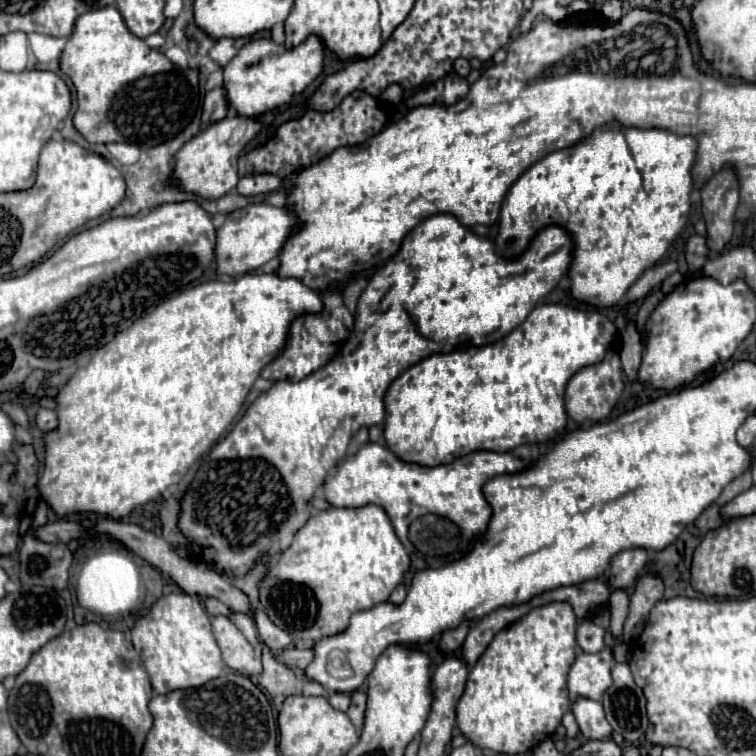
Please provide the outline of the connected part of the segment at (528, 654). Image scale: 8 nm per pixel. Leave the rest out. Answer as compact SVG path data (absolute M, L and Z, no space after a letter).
M550 603L532 609L514 625L502 629L470 671L466 691L456 707L458 729L478 749L490 749L494 753L504 755L518 755L526 753L526 749L528 751L534 749L536 745L554 735L554 731L562 723L564 713L570 709L566 677L570 665L574 663L574 657L576 657L576 617L570 605Z

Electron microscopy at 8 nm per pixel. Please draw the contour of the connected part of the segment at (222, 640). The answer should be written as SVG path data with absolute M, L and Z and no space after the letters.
M222 615L214 617L212 631L214 631L216 643L222 651L222 659L230 669L234 669L246 677L262 673L262 663L260 663L260 659L256 659L252 645L246 641L242 631L228 617L222 617Z

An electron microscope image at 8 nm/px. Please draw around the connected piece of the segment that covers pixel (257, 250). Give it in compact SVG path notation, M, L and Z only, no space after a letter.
M264 203L246 205L228 215L228 219L216 229L216 273L218 275L244 275L252 269L274 259L288 235L298 227L298 219L286 207L272 207Z

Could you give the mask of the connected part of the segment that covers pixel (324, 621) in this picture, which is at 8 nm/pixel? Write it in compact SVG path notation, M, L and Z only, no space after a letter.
M364 505L358 509L330 507L314 513L306 525L296 533L292 545L270 565L268 575L260 583L260 603L268 617L284 629L290 637L300 641L320 641L346 629L350 615L366 611L378 603L388 601L390 593L404 581L410 569L410 557L398 541L386 511L378 505Z

